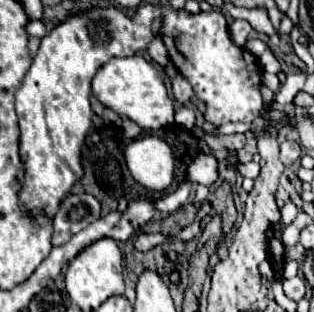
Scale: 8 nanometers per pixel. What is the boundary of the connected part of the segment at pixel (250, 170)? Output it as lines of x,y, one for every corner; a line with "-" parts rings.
247,162
247,164
235,164
233,166
241,176
247,178
257,178
259,176
259,164
257,162

